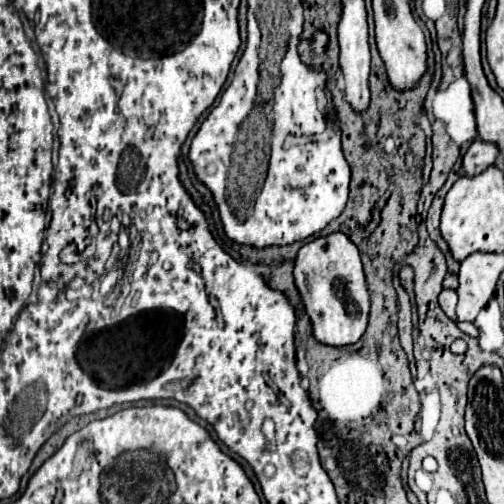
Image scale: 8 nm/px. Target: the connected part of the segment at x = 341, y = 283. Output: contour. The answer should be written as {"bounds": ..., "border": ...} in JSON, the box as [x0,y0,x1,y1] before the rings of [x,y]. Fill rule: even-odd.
{"bounds":[294,232,370,346],"border":[[[332,232],[304,244],[296,256],[294,278],[304,308],[312,320],[316,340],[332,346],[346,346],[360,340],[366,330],[370,300],[358,246],[346,234]]]}

